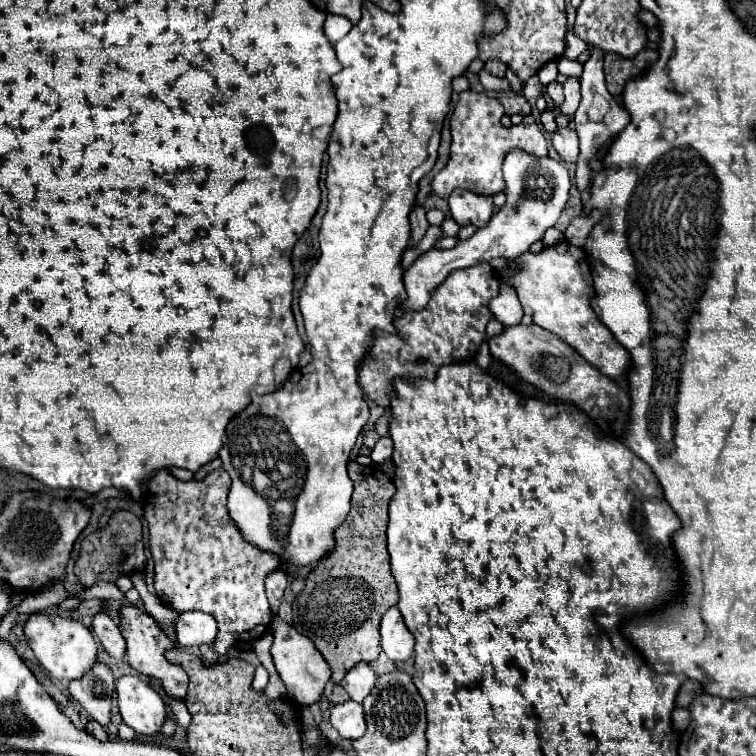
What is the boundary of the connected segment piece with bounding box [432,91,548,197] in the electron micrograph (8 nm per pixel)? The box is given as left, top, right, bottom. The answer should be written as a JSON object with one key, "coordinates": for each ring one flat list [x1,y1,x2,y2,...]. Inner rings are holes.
{"coordinates":[[464,91,460,93,460,101,450,115,450,133,452,133,452,147,450,147,450,161,446,169,442,169,432,181,432,193,440,197,448,197,454,189,464,187,478,195,494,195,506,189,506,181,502,177,502,161,510,149,522,149,532,157,546,157,546,139,542,129,538,127,534,115,524,115,520,125,510,129,502,127,502,105,498,99,492,99,482,93]]}

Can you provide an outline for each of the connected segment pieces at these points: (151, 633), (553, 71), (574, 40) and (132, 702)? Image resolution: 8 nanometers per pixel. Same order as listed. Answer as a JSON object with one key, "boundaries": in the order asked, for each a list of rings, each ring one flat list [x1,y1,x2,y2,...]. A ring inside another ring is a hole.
{"boundaries":[[[120,607,118,611,120,615,120,631,126,639,126,661,142,675,152,675,156,679,160,679,164,683,164,689,172,695,172,697,178,697,182,699,186,695,186,687,188,687,188,675,186,671,180,667,180,665,174,665,170,661,166,661,166,651,168,649,174,649,176,643,170,641,166,637,166,633,158,627,158,623,148,615,144,613,142,609,136,609,136,607]],[[558,61,546,63,546,65,538,71,538,77,540,77,540,83,542,83,542,85,552,83,552,81,558,77]],[[568,35,566,37,566,51,564,51,564,57,568,57,568,59,576,59,582,51,586,51,588,47,578,39,578,37,574,37,574,35]],[[126,675,116,683,118,707,126,725,136,733,154,737,166,723,166,705,162,697,140,677]]]}

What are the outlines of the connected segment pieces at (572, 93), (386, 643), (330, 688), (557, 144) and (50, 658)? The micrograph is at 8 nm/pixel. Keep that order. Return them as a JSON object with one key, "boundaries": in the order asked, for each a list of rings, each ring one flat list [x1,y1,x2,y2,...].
{"boundaries":[[[568,77,564,87,566,87,566,99,558,109,562,115,572,117,580,105,580,81,578,81,578,77]],[[390,607,380,623,380,635,382,635,382,651,392,661,406,661,414,655,414,637,406,629,400,609]],[[328,683,326,689,324,689,324,697,334,705,334,703,344,703,348,701,348,693,342,689,342,685,336,685,336,683]],[[558,129,552,135,552,143,554,149,558,151,560,159,564,159,566,163,574,163,578,157,578,135,572,129]],[[32,615,24,625,24,633,40,665,58,681,74,681,84,677,98,659,98,643,94,641,90,629,76,619,64,619,58,615]]]}

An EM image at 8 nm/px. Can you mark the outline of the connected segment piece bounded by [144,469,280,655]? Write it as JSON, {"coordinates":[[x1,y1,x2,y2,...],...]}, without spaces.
{"coordinates":[[160,469,148,483,148,495,144,501,144,517,150,529,150,551,154,557,154,587,166,605,174,611,204,611,216,617,218,633,214,651,226,655,226,651,238,643,252,643,260,639,272,621,272,611,264,593,264,581,268,573,280,569,280,557,276,553,260,551,256,545,244,541,234,521,230,521,226,501,230,491,230,475,224,469,216,469,202,481,180,481,172,473]]}

